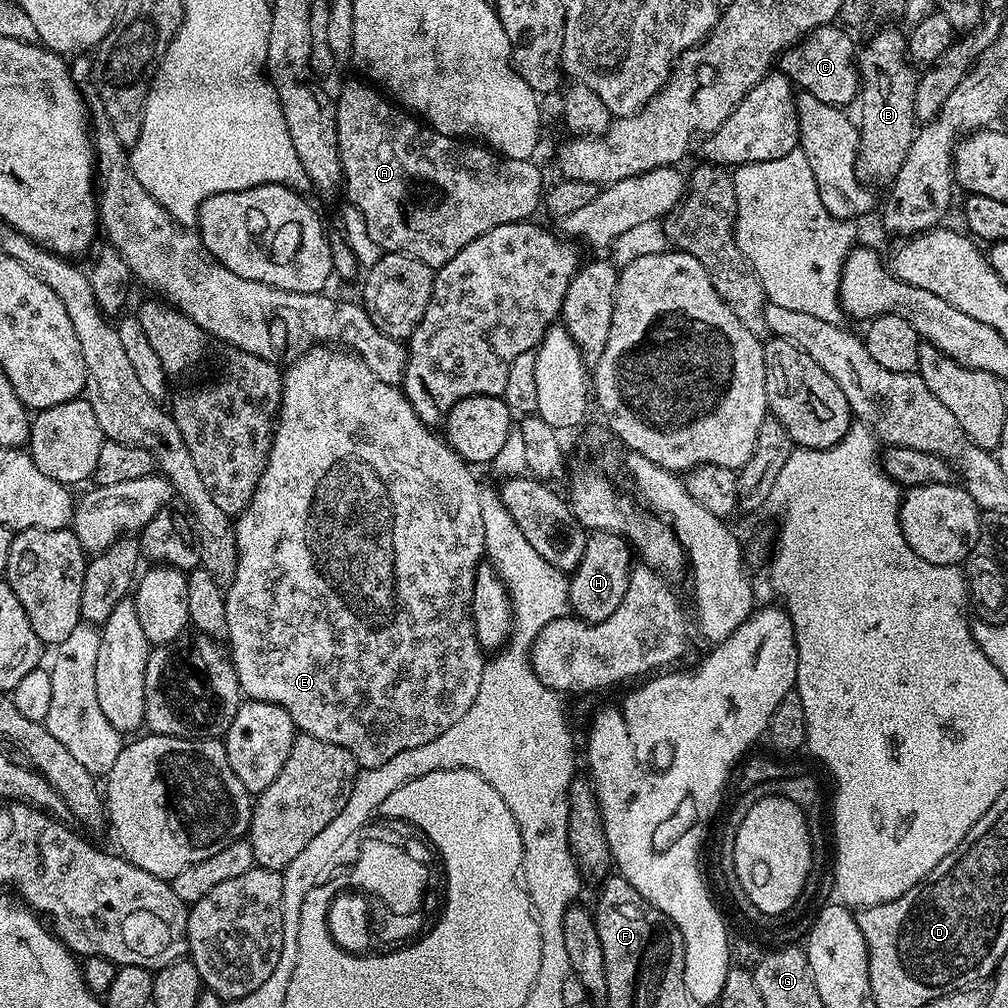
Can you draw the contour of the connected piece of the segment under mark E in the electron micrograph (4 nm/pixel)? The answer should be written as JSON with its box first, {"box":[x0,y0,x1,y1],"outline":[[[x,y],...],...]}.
{"box":[224,346,486,768],"outline":[[[317,346],[308,349],[307,352],[297,355],[296,361],[284,372],[284,385],[282,386],[282,402],[280,403],[280,414],[276,418],[276,426],[272,434],[272,448],[268,451],[268,461],[260,475],[258,486],[252,495],[250,506],[235,521],[236,526],[236,573],[232,583],[227,585],[224,593],[226,602],[226,626],[228,627],[227,643],[232,644],[230,655],[232,665],[238,674],[241,693],[249,700],[261,700],[282,706],[286,714],[294,722],[294,726],[303,735],[322,738],[322,742],[334,742],[334,746],[342,746],[354,754],[357,765],[360,768],[373,768],[382,766],[382,762],[390,762],[394,754],[402,754],[402,750],[414,750],[414,746],[422,746],[442,730],[450,730],[466,710],[474,703],[474,698],[478,698],[478,686],[482,682],[482,670],[486,663],[485,649],[480,647],[476,637],[476,627],[472,621],[472,599],[474,598],[474,584],[476,582],[476,569],[480,567],[485,559],[484,535],[482,534],[482,502],[480,494],[482,484],[476,481],[476,476],[468,461],[461,458],[458,453],[448,446],[448,441],[443,435],[437,434],[428,425],[414,414],[414,406],[404,396],[403,391],[395,384],[382,382],[366,362],[362,362],[347,350],[337,350],[332,346]]]}

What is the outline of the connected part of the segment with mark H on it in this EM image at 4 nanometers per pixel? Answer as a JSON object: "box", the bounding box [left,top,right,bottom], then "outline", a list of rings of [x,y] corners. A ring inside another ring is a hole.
{"box":[568,531,634,624],"outline":[[[593,531],[589,535],[586,550],[582,550],[582,562],[578,562],[568,582],[570,608],[579,619],[588,624],[597,624],[618,610],[634,567],[632,556],[634,560],[629,541],[618,532]]]}

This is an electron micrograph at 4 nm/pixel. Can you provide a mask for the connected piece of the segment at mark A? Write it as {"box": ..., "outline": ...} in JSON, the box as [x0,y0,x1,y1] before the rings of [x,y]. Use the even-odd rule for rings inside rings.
{"box":[336,83,546,270],"outline":[[[345,83],[338,98],[338,118],[336,121],[338,122],[338,150],[344,171],[342,192],[348,195],[347,203],[351,207],[357,208],[362,214],[362,218],[366,218],[366,230],[370,234],[370,238],[374,238],[374,242],[378,242],[378,246],[384,252],[404,252],[406,255],[420,259],[435,270],[441,268],[446,262],[450,262],[450,258],[454,258],[454,254],[458,254],[458,250],[462,250],[467,244],[474,242],[474,238],[486,234],[486,230],[494,230],[494,226],[502,226],[503,224],[519,224],[531,221],[535,217],[532,215],[536,211],[538,213],[541,211],[546,183],[544,184],[544,176],[540,173],[540,168],[536,162],[506,158],[479,143],[435,132],[428,127],[427,123],[421,122],[415,115],[409,114],[403,107],[397,106],[391,99],[381,95],[371,83],[359,83]]]}

